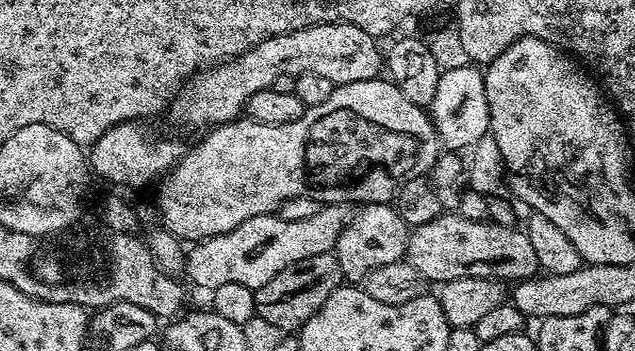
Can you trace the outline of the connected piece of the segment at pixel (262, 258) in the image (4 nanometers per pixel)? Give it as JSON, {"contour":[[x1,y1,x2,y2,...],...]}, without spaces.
{"contour":[[339,202,322,204,315,216,304,220,283,220,276,213,251,216,251,220,243,220,231,232,202,238,196,243,185,254,184,277,202,286,205,292,219,288,219,284,247,284,247,288,258,290,267,280,279,276,283,268,291,268,291,264,299,264,307,256,330,253,350,217,350,207]]}

